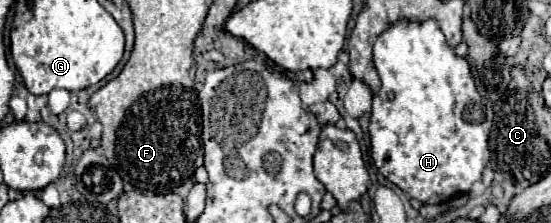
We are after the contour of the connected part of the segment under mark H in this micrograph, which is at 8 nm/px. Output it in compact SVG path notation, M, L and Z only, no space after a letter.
M398 19L394 21L374 43L374 65L376 71L382 79L382 87L378 93L374 93L372 97L372 113L370 113L370 125L368 125L368 133L370 133L370 151L372 151L372 159L374 165L378 167L378 171L394 185L398 185L402 191L406 191L410 197L426 203L426 205L436 205L436 203L446 203L456 195L464 195L470 191L470 187L476 181L482 181L482 171L490 161L490 149L488 149L488 135L490 135L490 127L492 127L492 119L494 119L494 111L492 111L492 103L490 99L482 97L476 89L474 83L474 75L472 75L472 67L468 57L460 57L456 55L454 47L450 47L446 43L446 37L442 35L442 29L438 27L436 19L424 19L424 21L412 21L412 19Z

